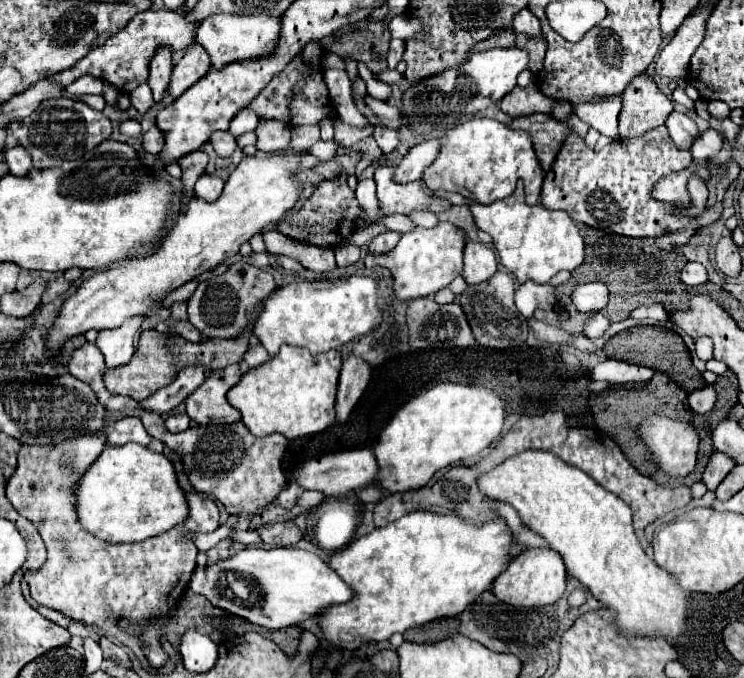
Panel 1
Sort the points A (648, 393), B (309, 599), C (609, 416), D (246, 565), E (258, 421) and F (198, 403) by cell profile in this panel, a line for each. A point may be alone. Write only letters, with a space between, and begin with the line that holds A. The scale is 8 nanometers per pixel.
A C
B D
E
F

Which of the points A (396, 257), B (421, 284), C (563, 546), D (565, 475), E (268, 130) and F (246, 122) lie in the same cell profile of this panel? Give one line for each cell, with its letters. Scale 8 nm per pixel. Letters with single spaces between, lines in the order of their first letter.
A B
C D
E
F

